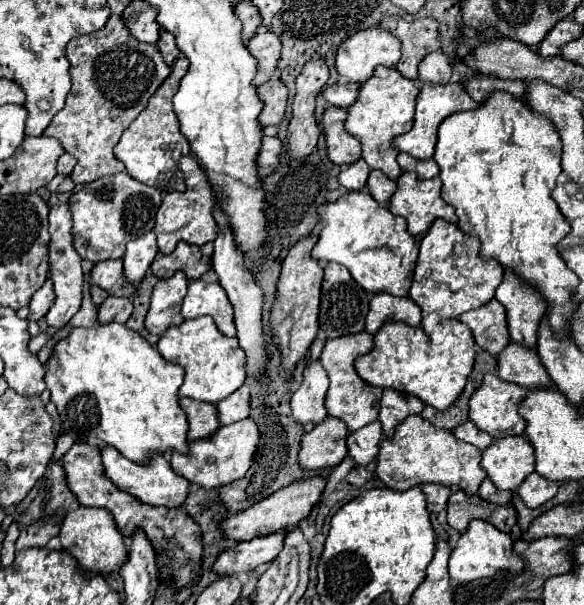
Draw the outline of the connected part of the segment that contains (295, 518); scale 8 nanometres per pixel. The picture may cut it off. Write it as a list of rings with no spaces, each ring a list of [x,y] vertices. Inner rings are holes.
[[[308,478],[308,480],[298,480],[286,488],[280,488],[280,492],[276,492],[260,502],[254,502],[246,510],[230,514],[220,524],[222,534],[234,542],[240,542],[240,540],[252,540],[256,536],[268,536],[268,534],[274,534],[276,530],[290,530],[292,526],[296,526],[300,520],[304,520],[310,514],[312,506],[320,500],[324,486],[326,486],[324,478]]]

